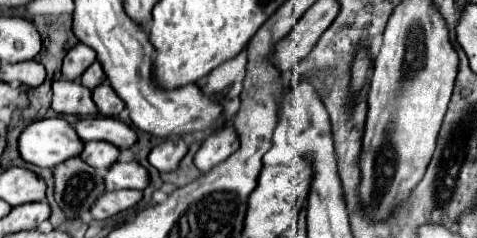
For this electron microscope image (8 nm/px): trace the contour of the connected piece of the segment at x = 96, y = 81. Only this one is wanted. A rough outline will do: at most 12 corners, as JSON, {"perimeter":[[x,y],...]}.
{"perimeter":[[95,61],[83,75],[81,83],[95,89],[105,81],[99,61]]}

